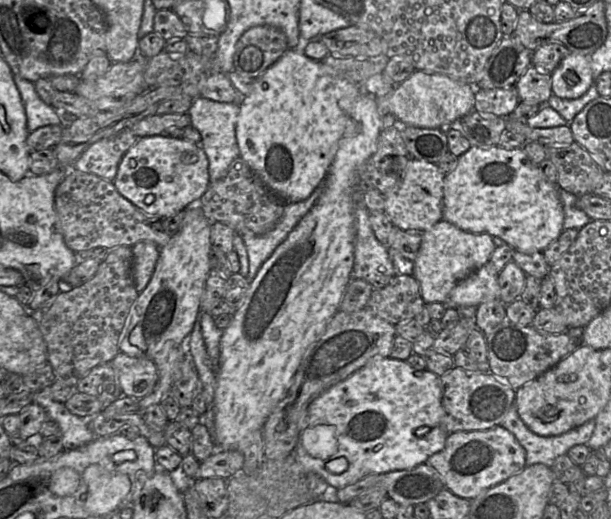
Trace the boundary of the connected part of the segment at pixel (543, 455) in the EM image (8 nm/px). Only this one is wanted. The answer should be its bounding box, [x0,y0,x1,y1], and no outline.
[501,406,595,467]

